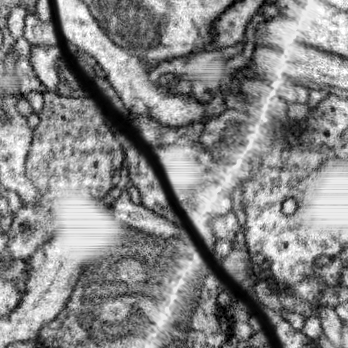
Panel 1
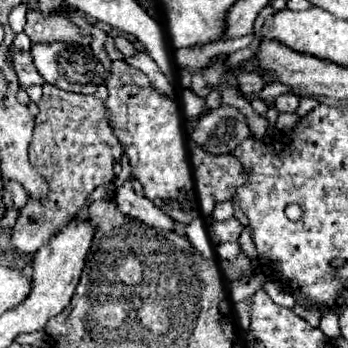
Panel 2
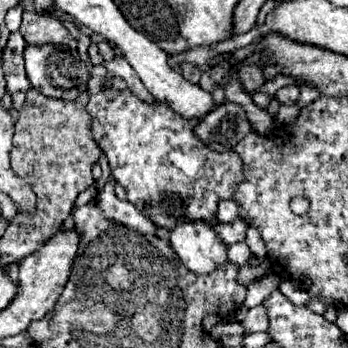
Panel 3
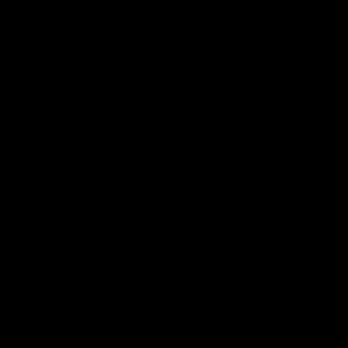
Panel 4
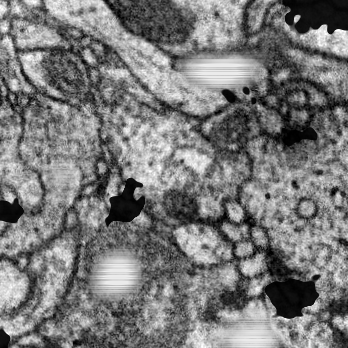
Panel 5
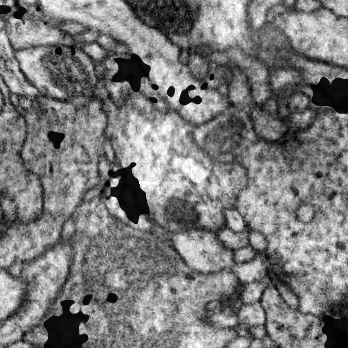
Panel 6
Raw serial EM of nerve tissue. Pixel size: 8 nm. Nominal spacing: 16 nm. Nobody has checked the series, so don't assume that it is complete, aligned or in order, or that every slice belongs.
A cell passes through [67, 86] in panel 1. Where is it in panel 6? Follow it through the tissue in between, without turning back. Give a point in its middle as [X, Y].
[66, 74]

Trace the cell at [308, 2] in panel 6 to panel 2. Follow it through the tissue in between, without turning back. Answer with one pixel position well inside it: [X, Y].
[294, 1]

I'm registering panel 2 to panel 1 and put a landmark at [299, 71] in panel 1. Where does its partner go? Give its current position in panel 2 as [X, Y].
[295, 80]

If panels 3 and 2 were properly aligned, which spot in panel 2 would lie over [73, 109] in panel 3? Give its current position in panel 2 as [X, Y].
[94, 104]

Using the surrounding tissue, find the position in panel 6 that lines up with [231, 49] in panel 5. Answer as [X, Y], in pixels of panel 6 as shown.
[231, 44]

